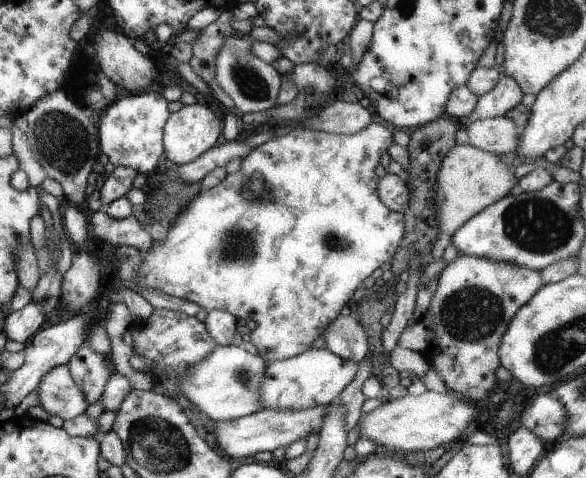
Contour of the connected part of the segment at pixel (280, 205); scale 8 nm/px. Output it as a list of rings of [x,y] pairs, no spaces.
[[[381,120],[372,121],[367,128],[349,135],[296,127],[286,135],[273,137],[253,148],[251,154],[243,158],[238,171],[227,174],[225,179],[213,188],[201,190],[199,194],[195,194],[195,198],[191,198],[191,204],[185,210],[179,210],[175,222],[171,222],[171,226],[167,227],[167,236],[163,241],[153,240],[149,250],[139,250],[143,264],[139,266],[139,270],[135,270],[135,286],[139,286],[140,289],[145,286],[172,297],[188,300],[199,304],[207,311],[227,310],[240,322],[257,322],[256,329],[250,332],[250,342],[257,348],[259,356],[265,360],[280,361],[308,351],[328,324],[340,315],[341,309],[352,299],[355,290],[362,288],[363,280],[371,276],[383,262],[395,259],[394,255],[404,238],[404,216],[402,213],[389,210],[377,194],[379,177],[375,168],[380,163],[381,154],[387,152],[393,144],[393,134],[394,129]]]

